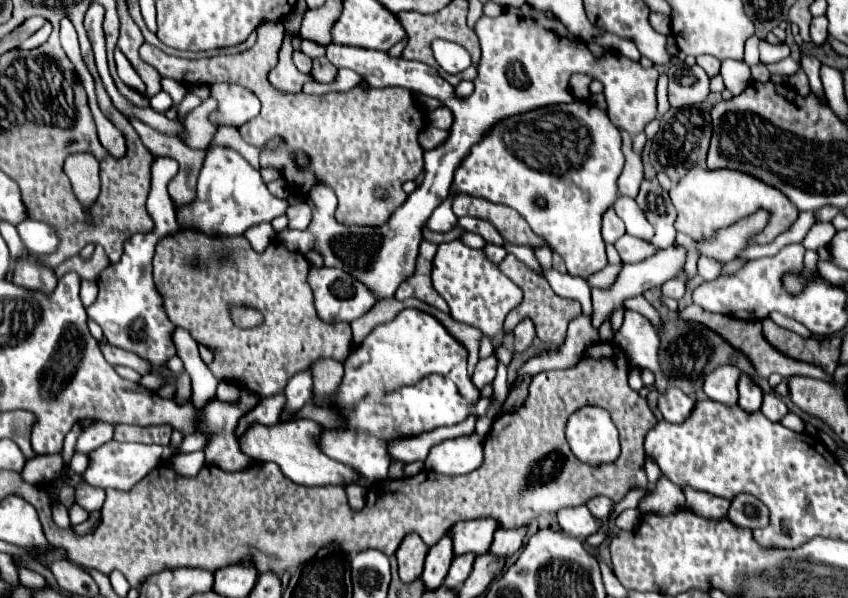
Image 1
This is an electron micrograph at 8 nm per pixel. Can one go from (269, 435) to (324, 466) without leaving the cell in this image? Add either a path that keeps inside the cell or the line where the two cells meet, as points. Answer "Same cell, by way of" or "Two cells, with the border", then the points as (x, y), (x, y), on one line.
Same cell, by way of (297, 454)

